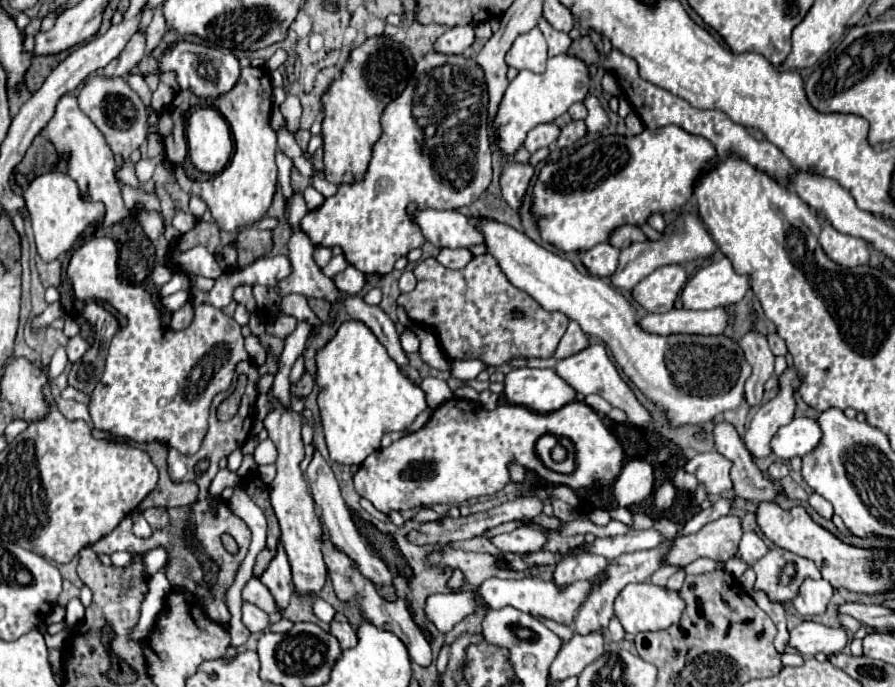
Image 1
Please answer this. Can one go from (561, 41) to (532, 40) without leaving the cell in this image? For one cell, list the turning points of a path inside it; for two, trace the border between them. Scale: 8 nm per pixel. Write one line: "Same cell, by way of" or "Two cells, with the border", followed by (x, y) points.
Two cells, with the border (537, 26), (541, 30), (541, 33), (543, 33), (543, 35), (545, 36), (545, 39), (547, 40), (548, 58)

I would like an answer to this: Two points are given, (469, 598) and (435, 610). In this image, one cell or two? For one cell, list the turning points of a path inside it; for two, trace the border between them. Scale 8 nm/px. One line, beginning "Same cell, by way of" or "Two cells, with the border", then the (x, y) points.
Same cell, by way of (452, 605)

